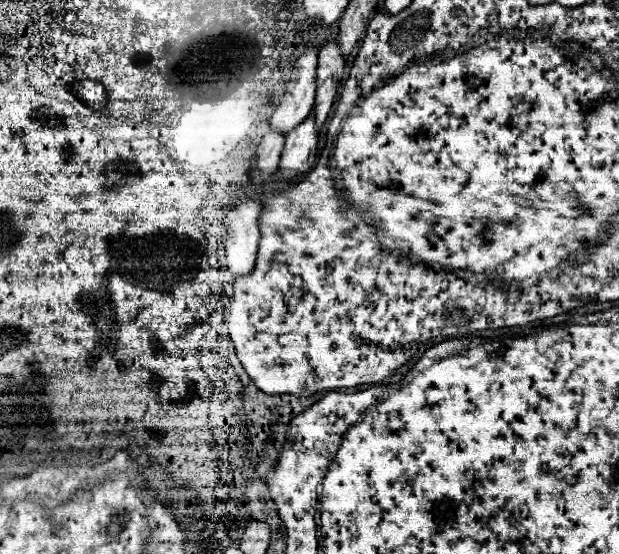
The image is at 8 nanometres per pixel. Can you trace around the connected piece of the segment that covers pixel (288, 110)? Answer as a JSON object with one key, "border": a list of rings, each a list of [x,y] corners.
{"border":[[[308,47],[292,69],[288,93],[270,117],[272,131],[288,135],[292,127],[298,127],[312,111],[312,99],[316,95],[316,55],[318,49]]]}

